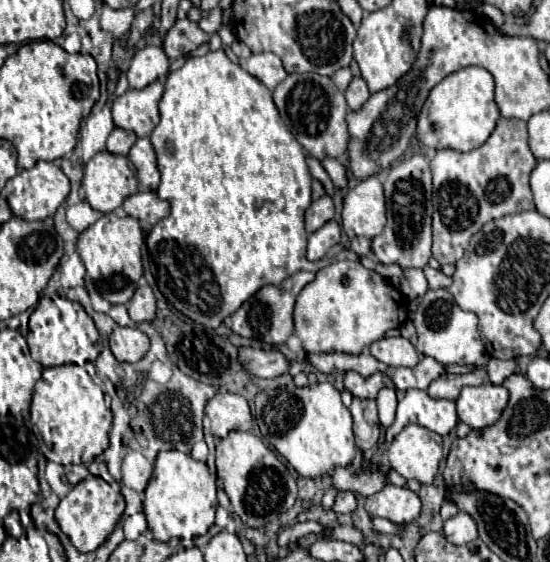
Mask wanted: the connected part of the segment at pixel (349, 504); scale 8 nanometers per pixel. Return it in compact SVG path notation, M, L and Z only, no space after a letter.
M339 491L337 499L335 499L335 505L333 505L333 511L337 513L353 513L357 509L357 499L353 493L347 493L347 491Z

